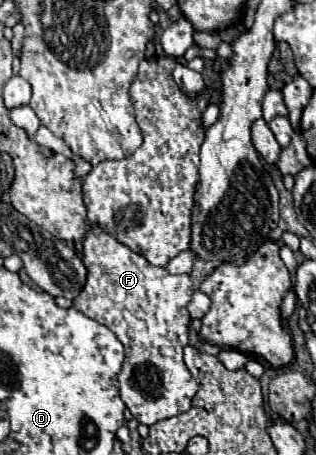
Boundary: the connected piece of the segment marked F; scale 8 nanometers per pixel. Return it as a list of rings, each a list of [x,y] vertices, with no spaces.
[[[97,226],[91,228],[83,240],[83,264],[89,274],[81,294],[73,298],[73,306],[85,316],[105,324],[125,346],[125,360],[119,372],[119,392],[125,406],[145,426],[187,412],[199,390],[195,378],[191,376],[191,372],[183,362],[183,348],[189,342],[189,322],[191,322],[187,304],[191,302],[193,296],[189,274],[173,276],[165,268],[151,266],[141,254],[117,242],[111,234],[103,232]]]

